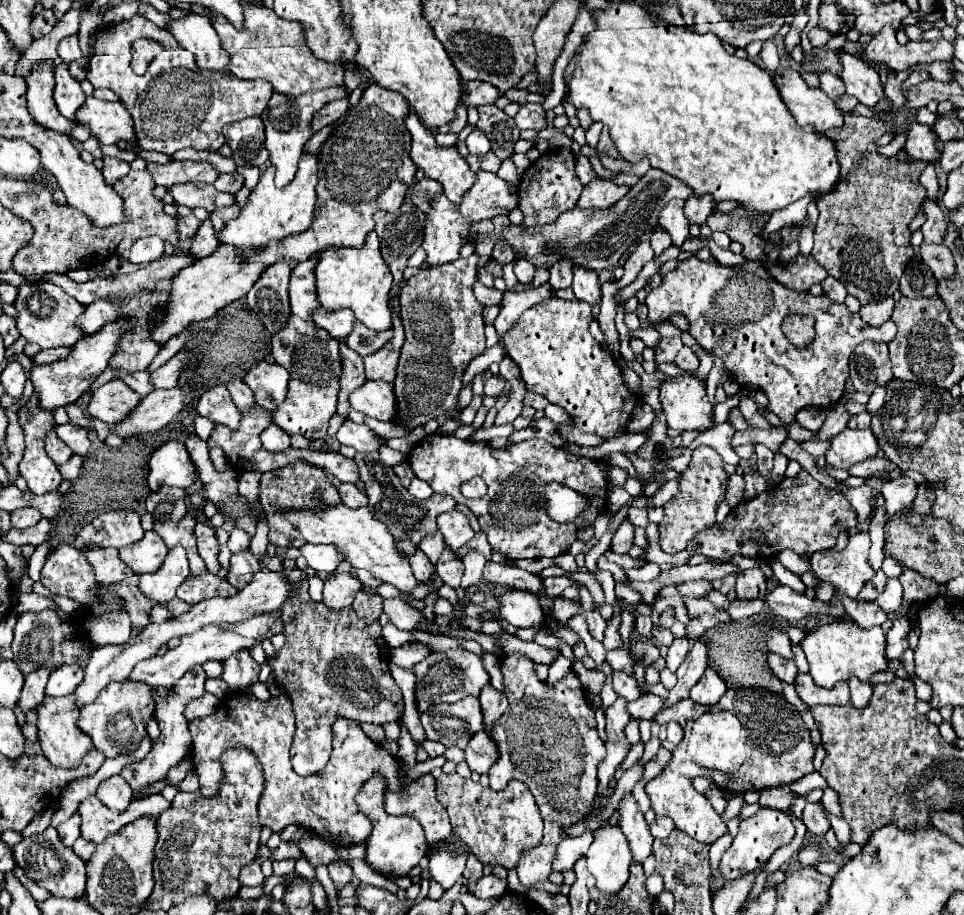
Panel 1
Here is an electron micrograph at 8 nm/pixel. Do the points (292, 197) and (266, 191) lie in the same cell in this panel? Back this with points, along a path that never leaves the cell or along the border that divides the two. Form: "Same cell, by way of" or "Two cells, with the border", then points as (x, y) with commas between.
Same cell, by way of (279, 198)

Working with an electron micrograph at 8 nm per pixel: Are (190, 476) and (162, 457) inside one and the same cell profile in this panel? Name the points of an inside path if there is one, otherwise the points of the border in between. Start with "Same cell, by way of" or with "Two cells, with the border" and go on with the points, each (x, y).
Same cell, by way of (178, 472)

